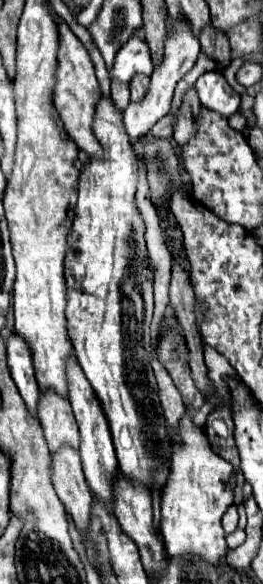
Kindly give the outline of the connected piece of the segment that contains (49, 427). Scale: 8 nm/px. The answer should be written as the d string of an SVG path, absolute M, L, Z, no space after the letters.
M41 395L41 427L51 451L57 451L63 445L79 449L81 439L71 405L59 395Z

